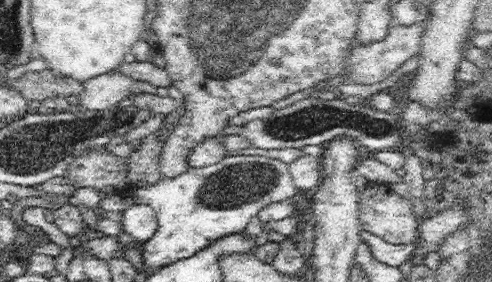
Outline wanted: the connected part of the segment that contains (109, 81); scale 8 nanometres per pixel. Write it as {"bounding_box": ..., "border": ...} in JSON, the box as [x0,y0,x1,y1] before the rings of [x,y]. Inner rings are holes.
{"bounding_box":[76,71,135,111],"border":[[[120,71],[90,78],[82,82],[84,89],[76,97],[81,109],[98,111],[116,107],[124,99],[128,99],[130,93],[135,90],[135,80]]]}

